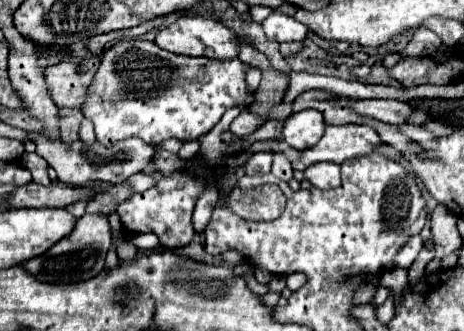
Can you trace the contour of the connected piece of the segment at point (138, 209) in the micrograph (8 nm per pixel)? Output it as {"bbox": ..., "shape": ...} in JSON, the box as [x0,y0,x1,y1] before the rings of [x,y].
{"bbox":[116,171,214,249],"shape":[[[180,171],[172,173],[170,177],[162,177],[160,173],[148,173],[148,175],[152,175],[158,185],[144,193],[136,193],[128,201],[118,205],[116,211],[120,213],[122,225],[132,233],[154,233],[160,239],[160,245],[166,249],[188,245],[194,237],[194,227],[192,227],[194,203],[202,193],[202,189],[206,187],[206,183],[214,181],[214,173],[206,179],[194,177],[190,173],[180,173]]]}

